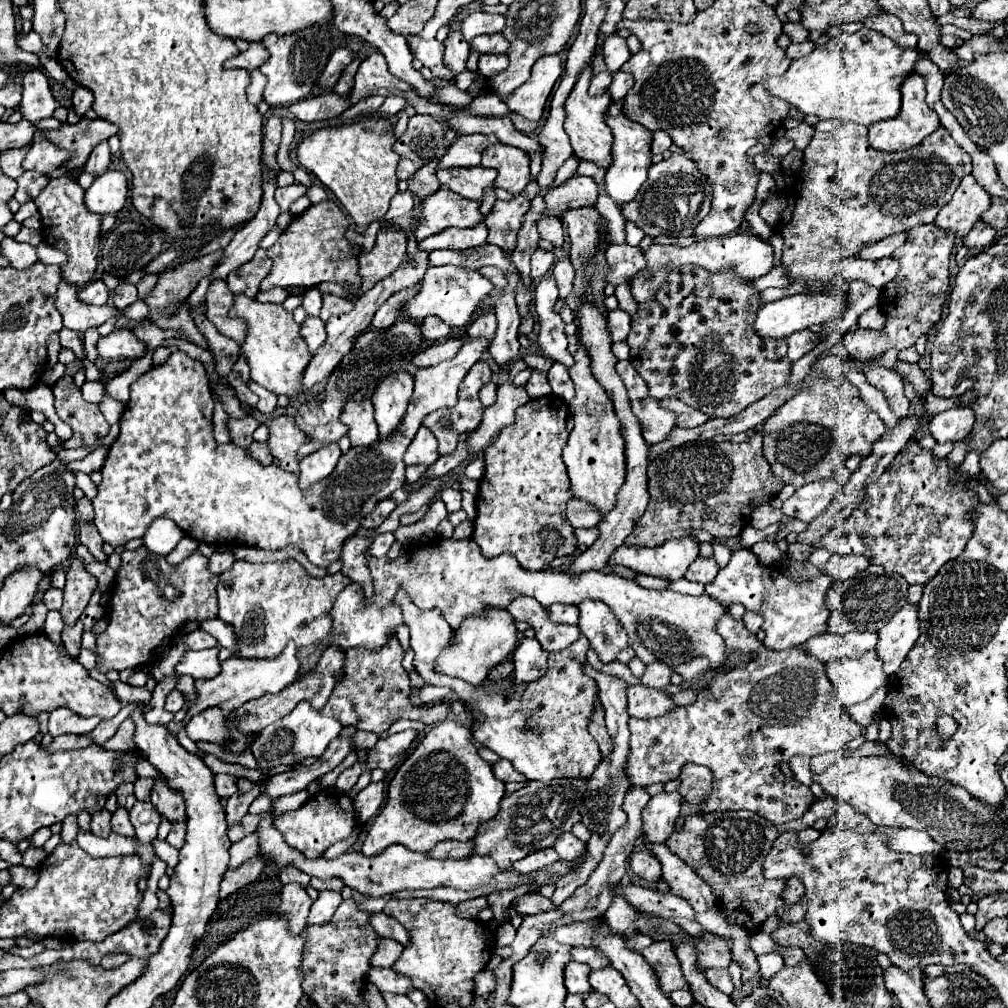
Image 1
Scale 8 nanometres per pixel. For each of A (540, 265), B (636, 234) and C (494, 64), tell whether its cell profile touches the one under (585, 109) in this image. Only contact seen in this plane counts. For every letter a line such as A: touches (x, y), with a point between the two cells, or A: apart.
A: apart
B: apart
C: apart

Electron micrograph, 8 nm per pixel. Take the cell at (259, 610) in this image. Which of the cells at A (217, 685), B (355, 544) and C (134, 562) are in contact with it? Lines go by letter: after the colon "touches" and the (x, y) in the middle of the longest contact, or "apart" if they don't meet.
A: touches (274, 655)
B: touches (346, 576)
C: touches (216, 596)

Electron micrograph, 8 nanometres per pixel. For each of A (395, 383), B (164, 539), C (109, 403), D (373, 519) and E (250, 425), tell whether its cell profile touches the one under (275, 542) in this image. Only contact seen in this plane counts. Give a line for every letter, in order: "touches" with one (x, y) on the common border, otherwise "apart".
A: touches (406, 412)
B: touches (169, 519)
C: touches (121, 414)
D: touches (371, 510)
E: touches (238, 446)

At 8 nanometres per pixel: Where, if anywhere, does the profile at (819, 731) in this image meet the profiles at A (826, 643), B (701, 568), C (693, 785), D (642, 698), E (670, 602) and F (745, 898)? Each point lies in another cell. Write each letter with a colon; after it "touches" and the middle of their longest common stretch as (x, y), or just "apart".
A: touches (812, 655)
B: apart
C: touches (711, 773)
D: touches (654, 717)
E: touches (721, 634)
F: touches (759, 814)

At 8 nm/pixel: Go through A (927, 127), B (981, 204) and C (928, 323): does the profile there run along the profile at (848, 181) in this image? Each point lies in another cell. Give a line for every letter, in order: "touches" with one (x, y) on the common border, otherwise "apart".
A: touches (897, 150)
B: touches (951, 196)
C: touches (919, 225)

